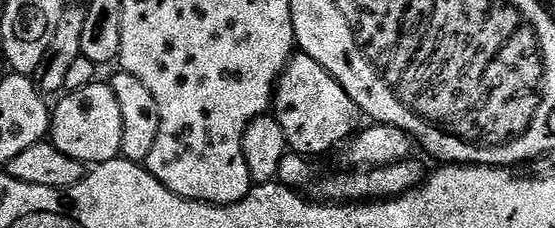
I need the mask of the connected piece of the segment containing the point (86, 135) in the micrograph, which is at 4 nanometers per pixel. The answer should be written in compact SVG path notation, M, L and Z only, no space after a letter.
M93 83L73 93L65 92L57 105L51 110L52 128L50 140L55 149L70 159L81 161L86 167L95 167L107 161L117 160L121 156L122 147L122 107L118 107L118 99L114 95L111 84Z

